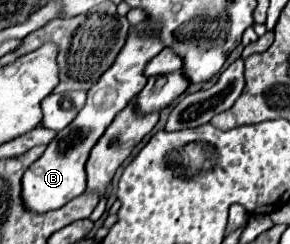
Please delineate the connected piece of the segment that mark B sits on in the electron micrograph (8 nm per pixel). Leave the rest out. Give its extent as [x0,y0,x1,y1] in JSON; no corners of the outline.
[21,24,163,214]

